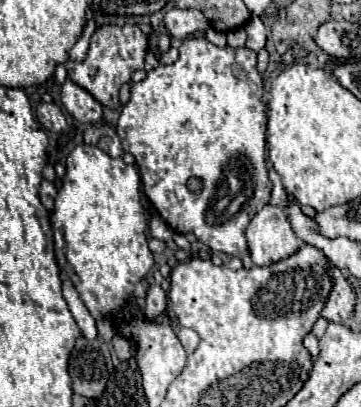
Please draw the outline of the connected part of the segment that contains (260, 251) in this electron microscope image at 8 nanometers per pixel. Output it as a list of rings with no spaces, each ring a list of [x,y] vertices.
[[[266,204],[248,224],[246,238],[250,256],[256,266],[270,266],[300,250],[300,240],[294,234],[282,208]]]

